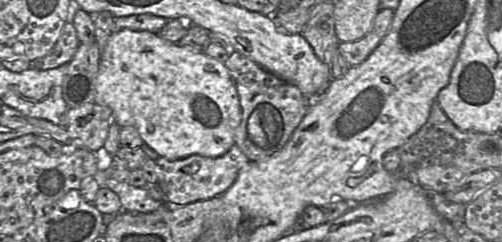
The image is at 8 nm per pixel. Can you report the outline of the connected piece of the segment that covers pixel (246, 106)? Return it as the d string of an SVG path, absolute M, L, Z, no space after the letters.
M233 52L224 66L234 81L241 107L241 122L235 143L250 161L261 161L278 152L289 140L309 108L307 98L290 84L239 52Z

